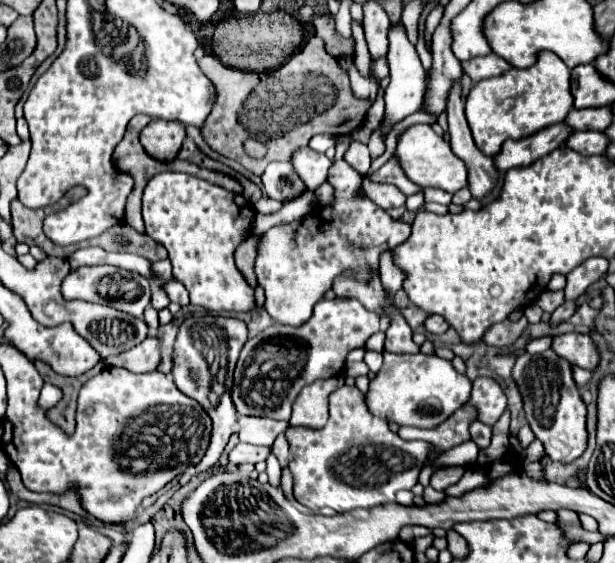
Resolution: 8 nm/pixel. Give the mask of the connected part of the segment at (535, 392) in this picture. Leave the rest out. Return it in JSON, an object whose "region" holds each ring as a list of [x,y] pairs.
{"region":[[[546,350],[544,354],[528,354],[524,352],[512,370],[516,384],[520,386],[524,398],[526,420],[536,434],[536,438],[544,444],[546,454],[558,462],[572,462],[586,450],[586,404],[578,392],[578,386],[572,378],[572,362],[558,356],[554,350]]]}

